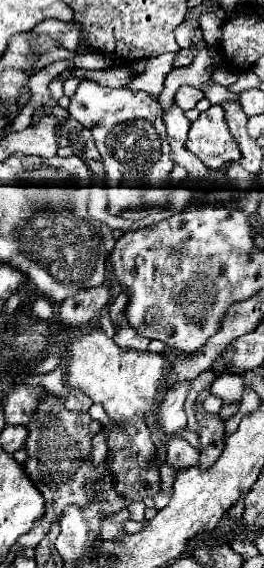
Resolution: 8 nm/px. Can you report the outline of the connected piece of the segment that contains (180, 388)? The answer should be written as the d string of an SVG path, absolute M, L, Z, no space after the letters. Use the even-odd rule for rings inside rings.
M181 381L169 387L165 399L161 401L161 407L157 409L157 423L163 427L165 433L177 433L187 427L187 415L183 409L183 403L187 399L187 393L191 389L191 381Z

